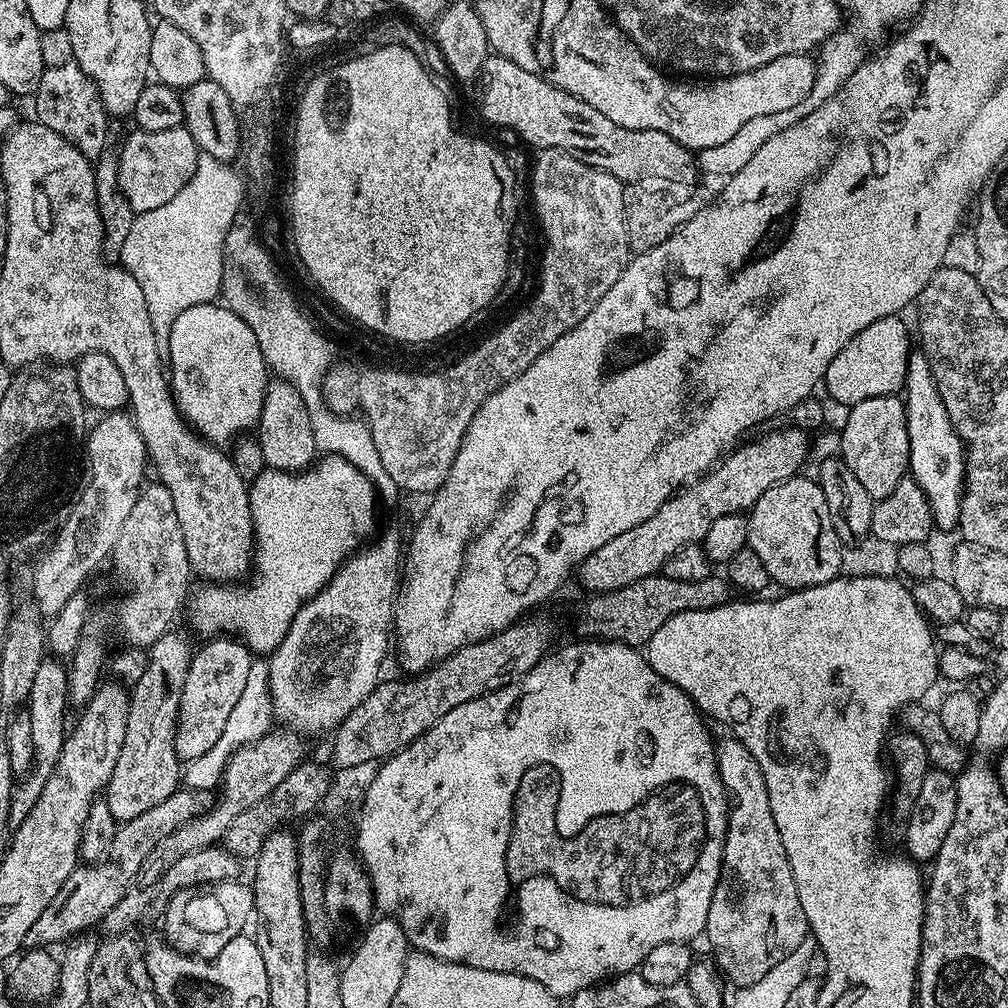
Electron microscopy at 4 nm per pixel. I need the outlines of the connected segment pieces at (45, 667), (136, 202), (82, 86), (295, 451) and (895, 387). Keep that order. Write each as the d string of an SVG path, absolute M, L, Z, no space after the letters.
M46 658L42 666L38 666L38 675L34 678L34 686L30 686L30 694L26 701L26 711L30 718L30 734L34 738L34 758L32 771L27 776L17 779L12 786L8 824L15 826L23 822L30 810L34 810L34 802L42 795L42 786L54 774L54 766L58 766L58 758L62 754L66 727L64 715L70 709L68 699L68 668L59 659Z
M183 126L157 132L132 130L124 140L124 149L118 152L120 188L126 194L132 211L139 214L158 210L158 206L170 202L170 198L174 198L174 194L194 178L201 154L190 130Z
M74 62L66 66L50 66L45 68L42 78L38 82L38 90L34 93L36 100L35 119L45 124L54 134L66 138L70 146L93 162L100 159L103 152L109 147L108 123L110 117L104 109L104 103L98 92L98 86Z
M283 378L273 379L268 385L268 393L262 402L258 439L267 467L301 473L317 459L318 449L314 442L314 430L310 430L306 402L302 402L296 387Z
M899 315L878 318L878 322L870 322L866 330L854 334L854 338L838 350L838 358L830 362L822 381L823 391L826 390L829 397L854 405L868 396L894 396L903 389L914 340L908 337L908 328L900 319Z

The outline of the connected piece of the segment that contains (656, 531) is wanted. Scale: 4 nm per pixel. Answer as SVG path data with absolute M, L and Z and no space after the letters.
M787 427L768 432L749 444L741 443L732 450L737 452L729 451L715 467L662 502L650 518L626 530L626 534L610 538L606 546L598 546L598 550L591 552L580 563L578 577L581 586L589 588L589 593L603 594L630 586L630 582L638 582L638 578L657 575L675 552L687 544L700 544L706 530L710 530L718 518L726 518L726 514L735 512L747 513L754 502L770 490L770 486L778 486L778 482L786 482L797 475L808 456L810 436L802 428Z

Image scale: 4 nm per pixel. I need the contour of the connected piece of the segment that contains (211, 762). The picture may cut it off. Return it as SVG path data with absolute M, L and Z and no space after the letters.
M256 658L250 666L246 687L242 690L237 704L234 705L234 711L230 714L230 719L226 721L226 726L222 729L222 735L218 737L216 745L206 750L206 754L201 754L199 758L187 761L183 765L183 787L215 789L224 779L224 772L228 768L228 763L232 761L232 755L246 747L247 744L252 744L258 738L262 738L267 732L271 732L273 727L272 699L268 689L268 660Z

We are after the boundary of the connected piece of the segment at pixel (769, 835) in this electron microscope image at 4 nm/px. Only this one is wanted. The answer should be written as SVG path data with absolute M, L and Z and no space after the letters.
M727 739L719 741L716 765L732 801L720 877L710 898L710 914L703 935L708 936L715 967L724 971L732 986L745 988L754 986L766 970L778 966L790 950L805 943L809 931L806 914L802 914L802 902L798 902L798 886L794 886L790 858L786 858L782 834L778 834L774 814L770 814L766 778L762 778L758 762L754 762L750 750L746 750L741 741Z

